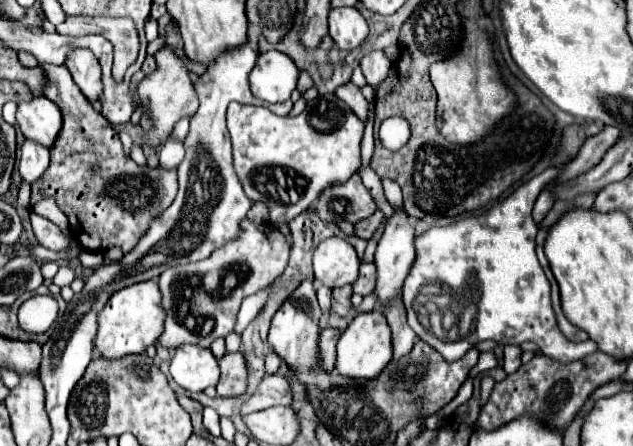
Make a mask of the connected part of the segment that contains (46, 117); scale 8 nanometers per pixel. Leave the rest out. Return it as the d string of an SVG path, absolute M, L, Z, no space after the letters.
M33 96L27 102L19 102L17 124L25 138L51 148L61 130L61 112L45 96Z

